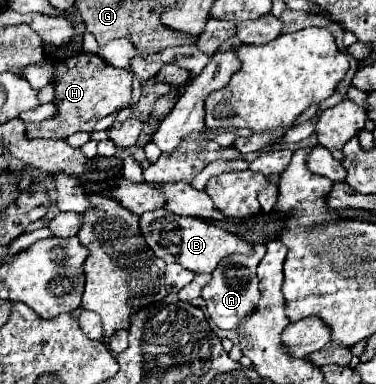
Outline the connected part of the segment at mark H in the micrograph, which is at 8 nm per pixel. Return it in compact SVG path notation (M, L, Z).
M76 53L66 59L56 59L56 63L52 63L52 85L56 115L40 123L28 123L28 139L66 139L78 131L90 133L98 119L112 115L132 99L132 75L108 65L94 53Z

